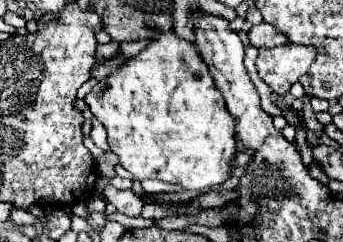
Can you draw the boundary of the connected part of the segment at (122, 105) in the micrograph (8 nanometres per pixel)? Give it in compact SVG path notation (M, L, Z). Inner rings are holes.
M154 33L152 43L126 61L118 73L108 75L84 97L94 117L104 125L108 133L108 145L116 153L120 165L132 173L136 181L160 179L182 189L206 193L212 187L222 185L232 177L234 157L238 153L236 141L236 121L228 113L222 95L214 79L208 73L206 63L202 61L194 43L180 39L172 33Z

